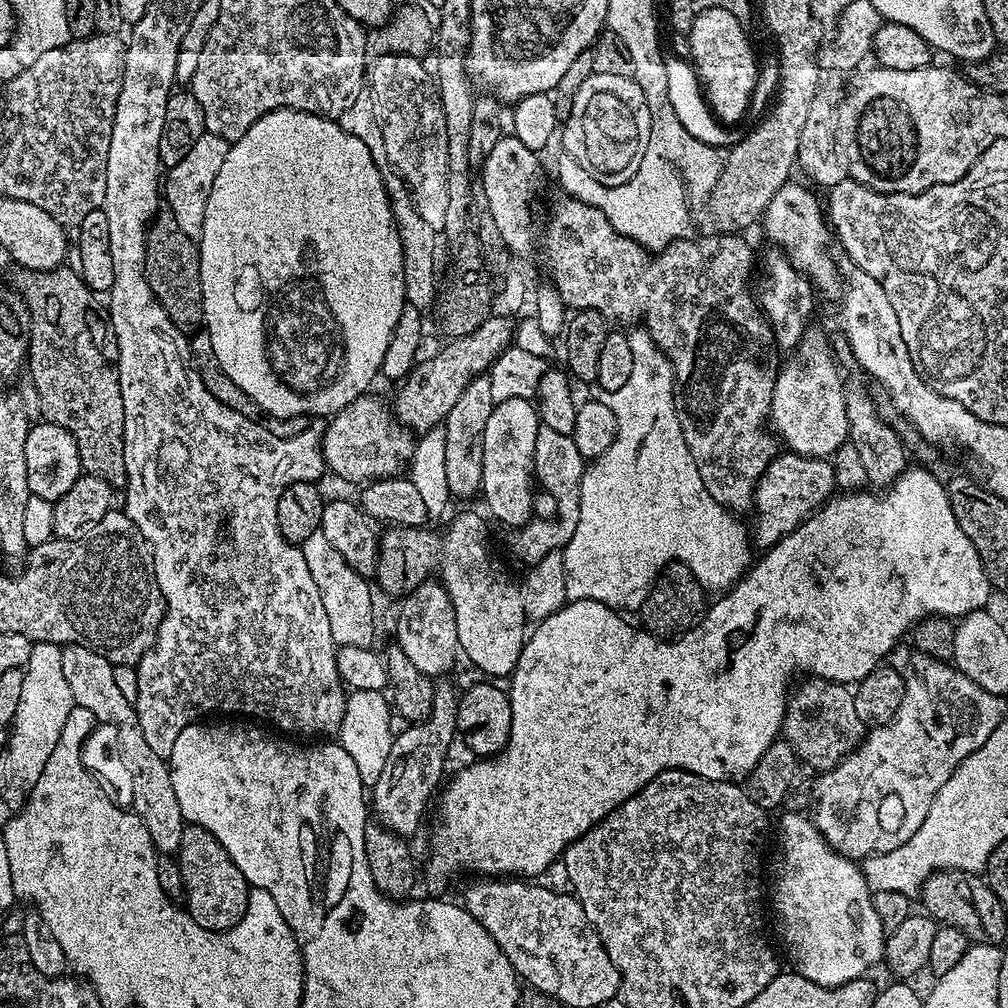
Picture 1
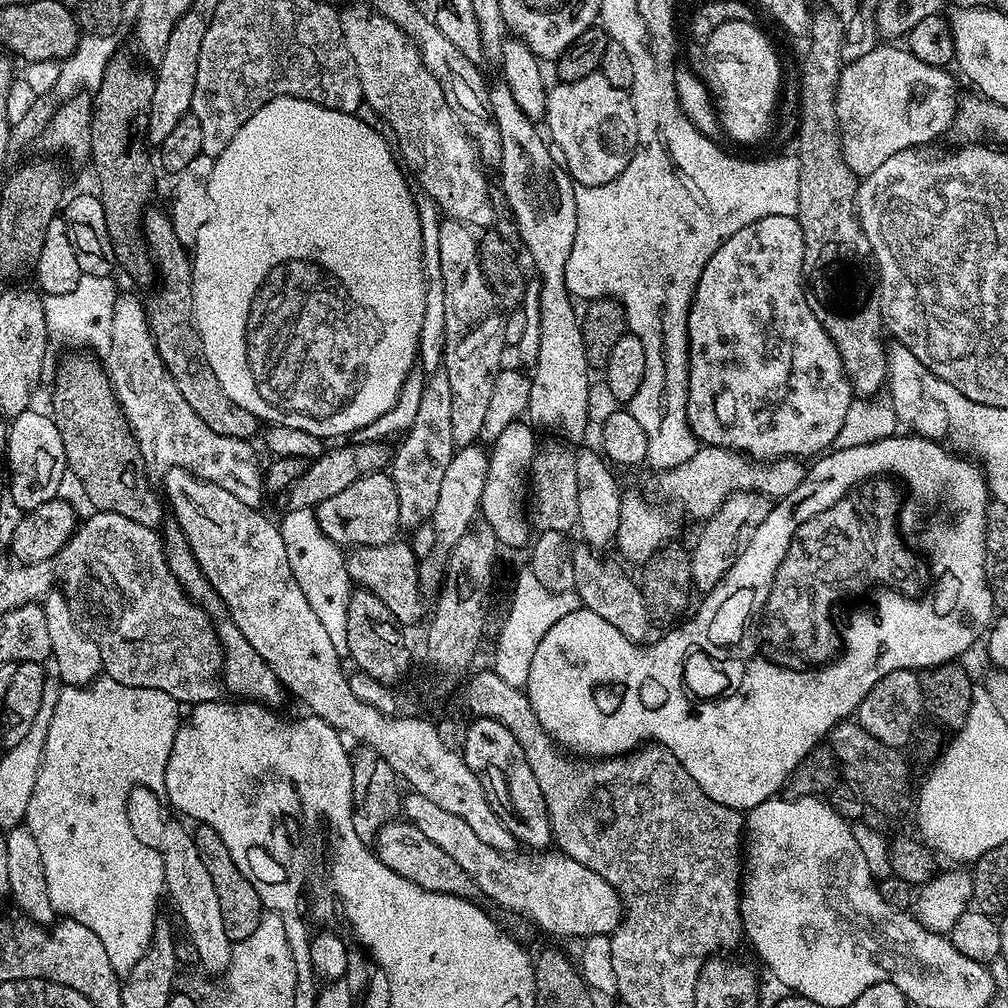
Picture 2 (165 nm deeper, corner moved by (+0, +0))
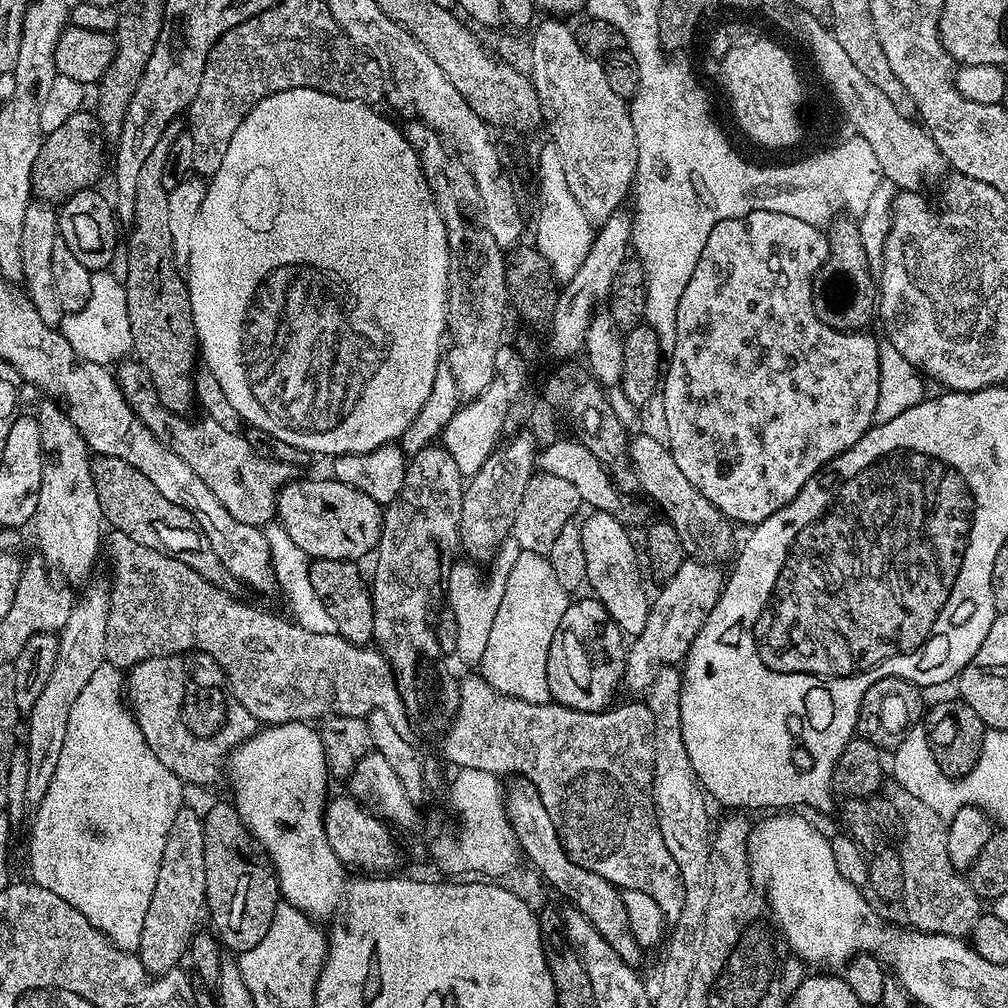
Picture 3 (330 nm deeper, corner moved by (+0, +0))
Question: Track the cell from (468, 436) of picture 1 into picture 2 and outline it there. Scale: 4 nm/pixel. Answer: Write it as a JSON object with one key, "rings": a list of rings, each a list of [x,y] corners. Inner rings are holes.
{"rings":[[[444,218],[438,230],[438,256],[442,270],[442,290],[446,302],[444,359],[442,369],[450,380],[451,425],[457,448],[479,441],[482,422],[489,409],[496,376],[501,372],[499,359],[504,348],[505,317],[480,265],[478,236],[469,225]]]}

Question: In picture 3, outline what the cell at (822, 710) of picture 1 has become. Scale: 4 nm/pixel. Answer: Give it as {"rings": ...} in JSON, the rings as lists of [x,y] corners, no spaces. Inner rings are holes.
{"rings":[[[890,788],[886,795],[898,810],[901,819],[899,831],[904,832],[904,841],[898,844],[902,858],[902,894],[899,903],[904,904],[904,916],[909,920],[907,923],[917,932],[967,937],[974,922],[978,922],[982,915],[982,901],[972,889],[969,877],[950,862],[945,817],[936,814],[903,788]]]}

